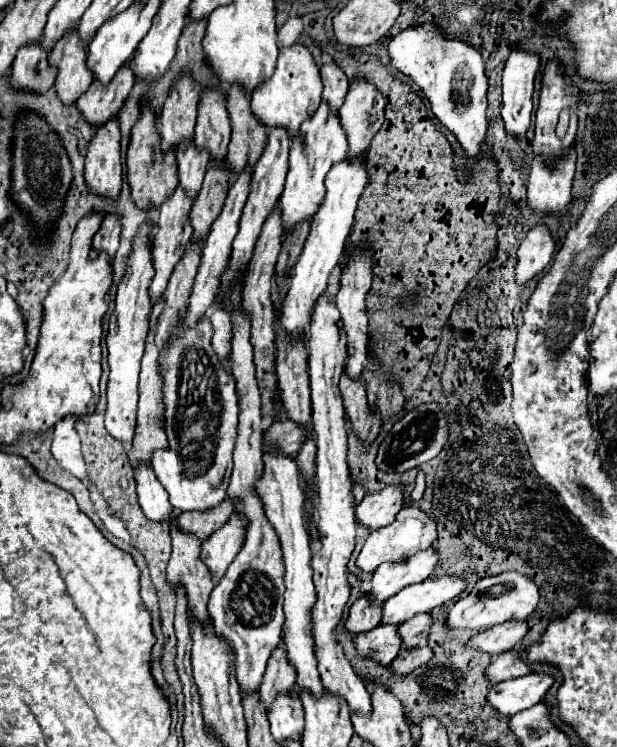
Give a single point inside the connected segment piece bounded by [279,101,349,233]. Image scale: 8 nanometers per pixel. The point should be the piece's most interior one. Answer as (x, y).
(321, 142)

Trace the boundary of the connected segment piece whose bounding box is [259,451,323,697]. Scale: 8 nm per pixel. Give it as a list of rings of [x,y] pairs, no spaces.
[[[263,453],[263,477],[259,477],[259,495],[263,497],[263,507],[269,523],[277,531],[281,539],[283,559],[285,559],[285,625],[283,625],[283,641],[289,655],[289,661],[297,669],[297,683],[291,695],[299,697],[301,689],[311,689],[315,695],[323,693],[323,683],[317,671],[317,659],[313,651],[311,629],[311,605],[315,603],[315,587],[313,587],[313,571],[309,567],[311,547],[309,537],[303,525],[303,489],[299,485],[299,469],[293,457],[283,453]]]

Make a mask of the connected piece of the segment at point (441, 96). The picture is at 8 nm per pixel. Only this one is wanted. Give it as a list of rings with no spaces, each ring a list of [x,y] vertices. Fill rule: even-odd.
[[[425,21],[421,25],[409,25],[407,29],[393,35],[389,41],[389,57],[391,67],[411,75],[411,79],[431,101],[433,115],[455,135],[455,139],[465,149],[465,155],[475,159],[481,153],[479,145],[487,135],[487,77],[481,53],[469,43],[449,39],[437,23]]]

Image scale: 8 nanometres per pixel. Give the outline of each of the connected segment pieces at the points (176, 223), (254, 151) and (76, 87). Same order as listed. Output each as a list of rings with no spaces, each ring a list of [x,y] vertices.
[[[177,189],[171,193],[171,197],[165,201],[165,205],[159,207],[159,221],[157,221],[157,231],[155,231],[155,237],[153,237],[153,267],[155,267],[155,277],[151,281],[151,287],[149,287],[149,295],[153,299],[157,299],[165,287],[167,287],[167,281],[173,273],[173,267],[175,263],[181,259],[191,235],[193,235],[193,229],[191,229],[191,221],[189,221],[189,211],[193,207],[193,201],[187,201],[187,197],[183,197],[183,189]]]
[[[235,85],[229,89],[227,109],[231,115],[231,143],[227,163],[231,165],[231,179],[235,179],[245,169],[245,165],[255,167],[267,143],[267,127],[255,121],[247,93],[243,93],[243,89],[235,89]]]
[[[77,27],[57,41],[55,49],[51,51],[51,65],[59,67],[55,89],[63,103],[75,103],[91,85],[91,69],[87,69],[87,43],[81,41]]]

